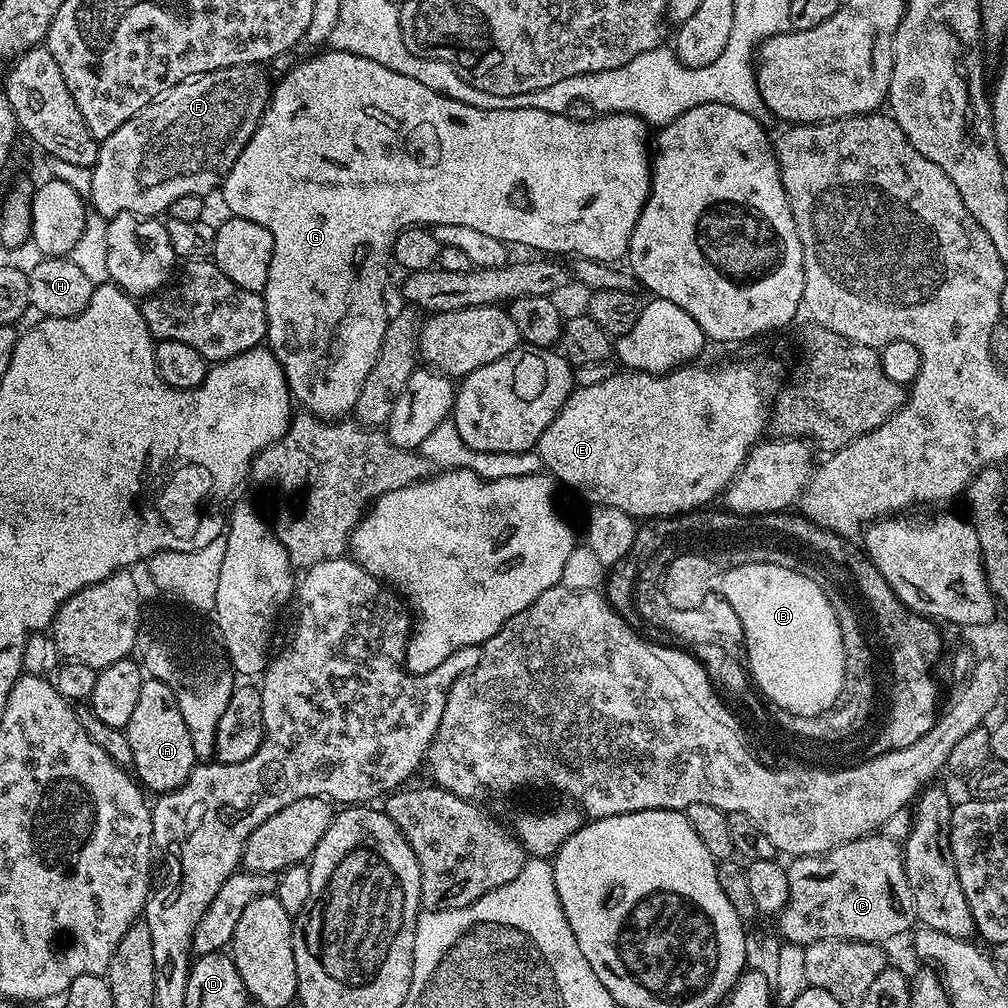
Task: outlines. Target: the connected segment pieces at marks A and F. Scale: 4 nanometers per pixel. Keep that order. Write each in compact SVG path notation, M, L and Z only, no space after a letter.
M145 679L142 690L138 693L134 714L130 714L126 731L130 754L134 754L132 768L135 779L149 793L172 792L175 788L181 788L186 778L190 778L192 769L198 763L194 754L194 742L190 738L190 730L186 730L182 710L178 710L178 698L166 682Z
M239 64L238 66L230 66L222 70L214 70L207 72L201 76L194 76L190 80L184 80L180 84L176 84L168 92L158 100L147 104L141 112L134 114L134 118L130 118L126 122L122 122L122 126L118 126L118 130L114 130L114 134L110 134L100 144L100 153L96 155L96 162L92 165L92 191L90 199L94 207L95 215L105 218L111 218L122 214L123 212L131 212L134 216L142 216L145 218L156 218L161 214L167 213L169 206L178 198L186 198L186 194L194 194L195 196L207 197L208 192L212 192L221 187L228 171L234 166L234 162L238 158L238 154L242 154L242 150L246 146L246 142L250 140L254 134L254 130L258 130L260 119L263 118L265 110L268 109L268 102L272 95L273 85L268 84L268 76L264 73L265 69L258 64Z

